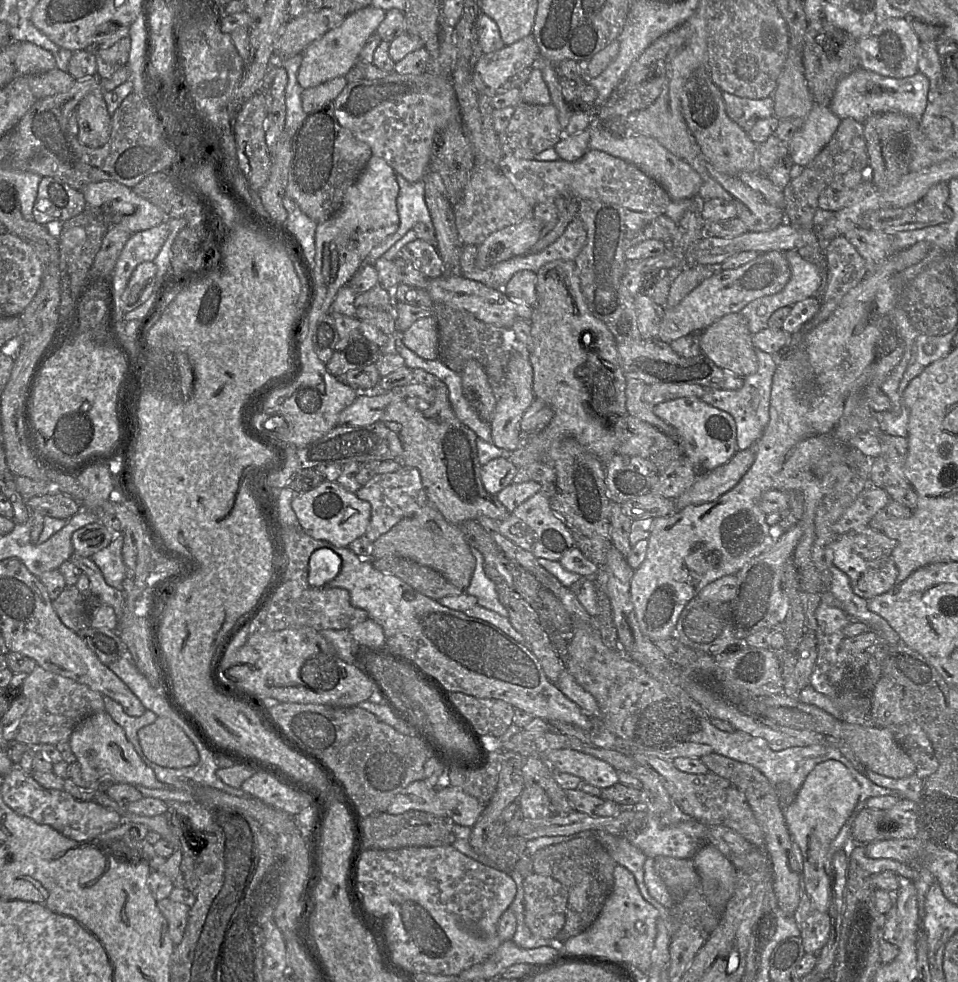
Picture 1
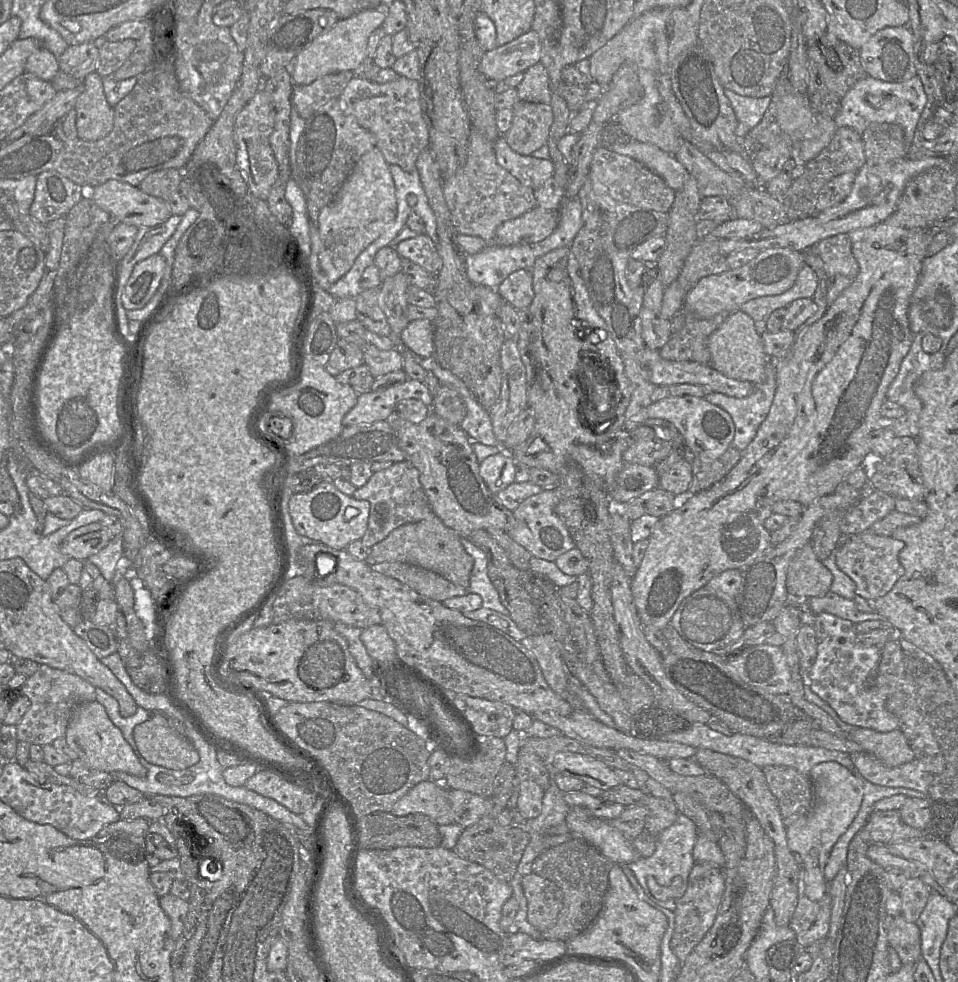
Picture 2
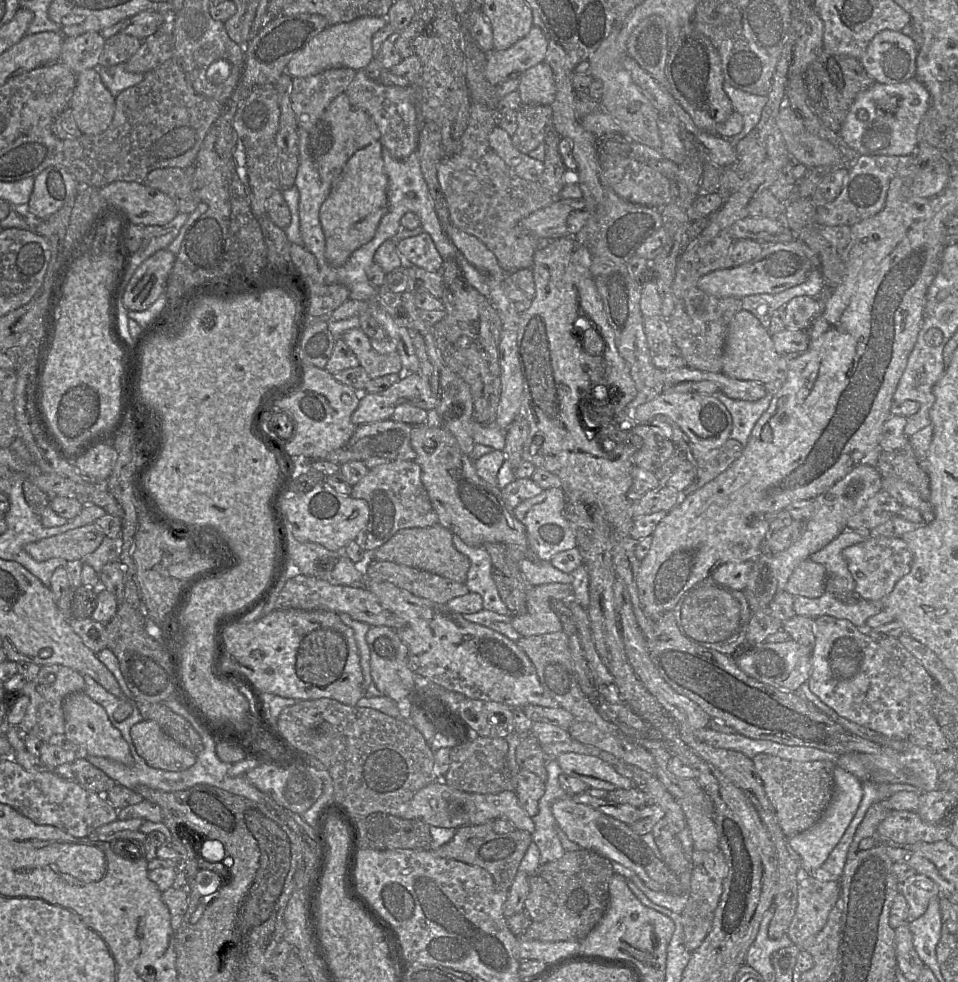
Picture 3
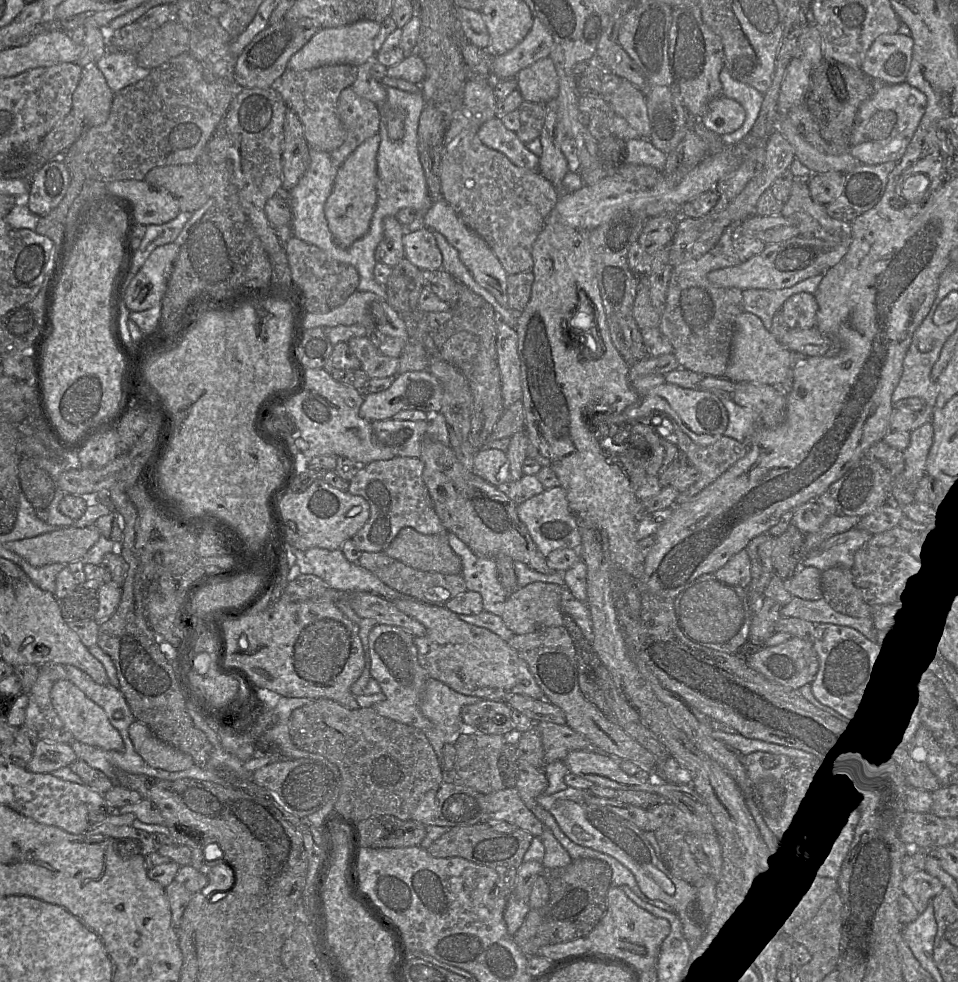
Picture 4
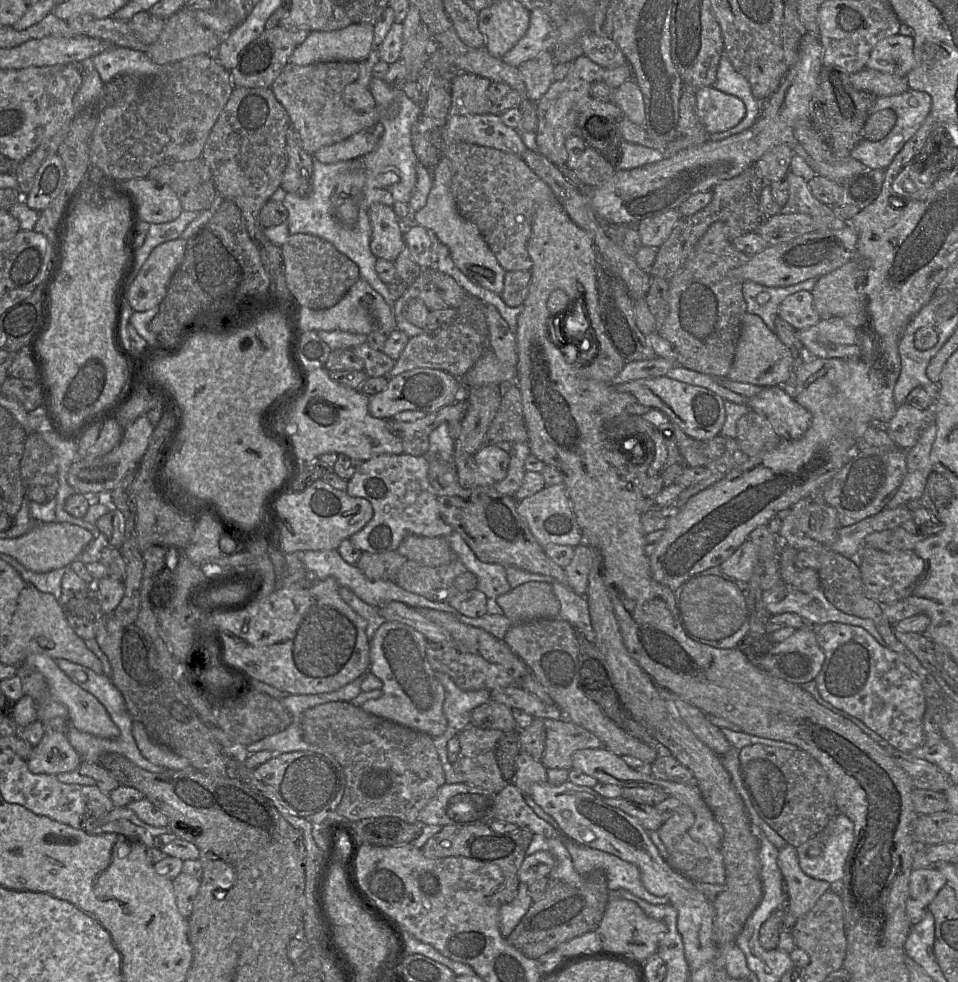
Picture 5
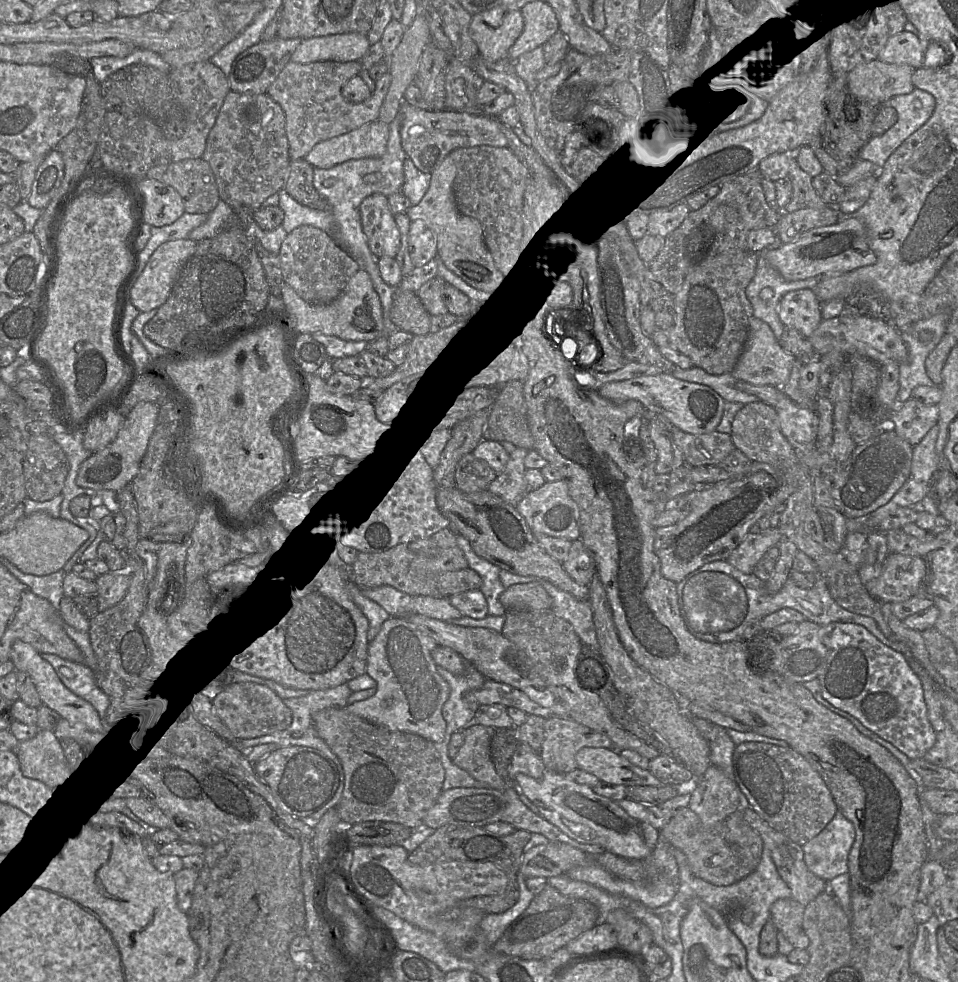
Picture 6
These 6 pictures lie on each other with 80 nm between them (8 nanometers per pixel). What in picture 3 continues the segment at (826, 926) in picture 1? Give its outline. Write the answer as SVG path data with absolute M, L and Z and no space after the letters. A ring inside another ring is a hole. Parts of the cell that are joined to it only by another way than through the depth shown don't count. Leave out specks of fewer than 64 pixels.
M800 867L797 872L797 907L786 932L792 943L801 946L806 939L819 933L839 897L838 882L819 881Z

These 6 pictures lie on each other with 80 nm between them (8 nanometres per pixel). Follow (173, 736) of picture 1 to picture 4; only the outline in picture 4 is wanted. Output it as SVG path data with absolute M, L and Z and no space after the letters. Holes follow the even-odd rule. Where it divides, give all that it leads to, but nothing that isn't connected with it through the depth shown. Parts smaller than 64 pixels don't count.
M135 720L129 727L135 751L153 768L178 772L191 768L193 758L157 738L144 723Z

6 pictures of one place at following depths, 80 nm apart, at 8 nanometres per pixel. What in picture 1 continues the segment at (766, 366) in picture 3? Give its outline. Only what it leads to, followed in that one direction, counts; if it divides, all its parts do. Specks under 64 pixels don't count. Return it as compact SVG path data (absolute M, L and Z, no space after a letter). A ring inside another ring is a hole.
M736 312L721 317L699 333L699 343L702 354L716 366L733 375L746 377L758 369L758 358L752 336L746 318L740 312Z

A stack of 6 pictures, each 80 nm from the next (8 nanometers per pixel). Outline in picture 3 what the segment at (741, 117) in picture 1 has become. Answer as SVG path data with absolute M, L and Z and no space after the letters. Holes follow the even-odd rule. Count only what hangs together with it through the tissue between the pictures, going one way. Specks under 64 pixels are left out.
M723 82L723 89L728 96L734 111L743 118L742 131L728 140L732 145L741 141L759 122L762 110L767 103L767 96L755 95L739 90L728 82Z

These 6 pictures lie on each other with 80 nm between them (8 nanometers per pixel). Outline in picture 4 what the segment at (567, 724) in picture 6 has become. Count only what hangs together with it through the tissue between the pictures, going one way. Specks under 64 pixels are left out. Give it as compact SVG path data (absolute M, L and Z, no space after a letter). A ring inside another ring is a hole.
M550 722L535 723L544 748L545 764L563 761L571 751L592 747L589 740L570 728L567 724L554 724Z

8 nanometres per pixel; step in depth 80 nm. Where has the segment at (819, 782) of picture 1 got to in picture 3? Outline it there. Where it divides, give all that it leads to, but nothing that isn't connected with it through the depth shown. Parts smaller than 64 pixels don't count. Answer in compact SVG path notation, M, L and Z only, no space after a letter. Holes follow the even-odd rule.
M834 766L831 802L812 827L787 839L790 848L799 855L803 869L812 872L826 861L853 819L862 796L862 781L841 767Z

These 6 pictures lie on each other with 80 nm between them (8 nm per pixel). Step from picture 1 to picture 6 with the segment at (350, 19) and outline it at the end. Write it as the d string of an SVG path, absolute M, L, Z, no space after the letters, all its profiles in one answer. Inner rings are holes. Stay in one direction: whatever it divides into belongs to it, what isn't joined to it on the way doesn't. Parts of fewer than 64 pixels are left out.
M357 32L306 38L290 60L301 64L326 60L361 61L370 46L367 35Z

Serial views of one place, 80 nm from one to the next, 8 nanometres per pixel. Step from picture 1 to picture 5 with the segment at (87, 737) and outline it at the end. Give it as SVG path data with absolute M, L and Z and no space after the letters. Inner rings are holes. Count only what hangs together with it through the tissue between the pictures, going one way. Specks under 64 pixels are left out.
M29 654L23 664L35 667L45 678L47 683L47 692L60 704L63 704L68 711L68 723L81 732L86 732L94 736L115 739L120 735L118 727L111 720L105 707L89 692L75 684L58 667L55 660L42 654Z

